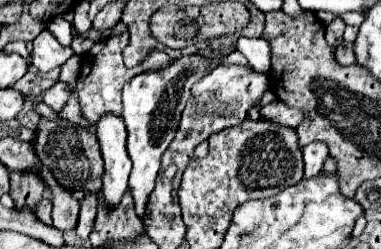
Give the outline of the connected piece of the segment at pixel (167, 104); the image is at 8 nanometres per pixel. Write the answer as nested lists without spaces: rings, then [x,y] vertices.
[[[237,51],[223,55],[219,63],[213,59],[207,59],[203,55],[181,55],[179,59],[171,61],[165,69],[159,71],[145,71],[141,75],[135,75],[131,81],[123,85],[123,121],[127,125],[127,151],[133,161],[131,177],[129,177],[129,189],[135,199],[135,211],[139,217],[145,213],[145,203],[149,193],[155,187],[155,177],[159,173],[159,159],[169,147],[169,143],[175,137],[175,131],[181,121],[181,113],[185,109],[187,99],[191,97],[191,87],[203,79],[207,73],[211,73],[217,65],[247,65],[247,59]]]

